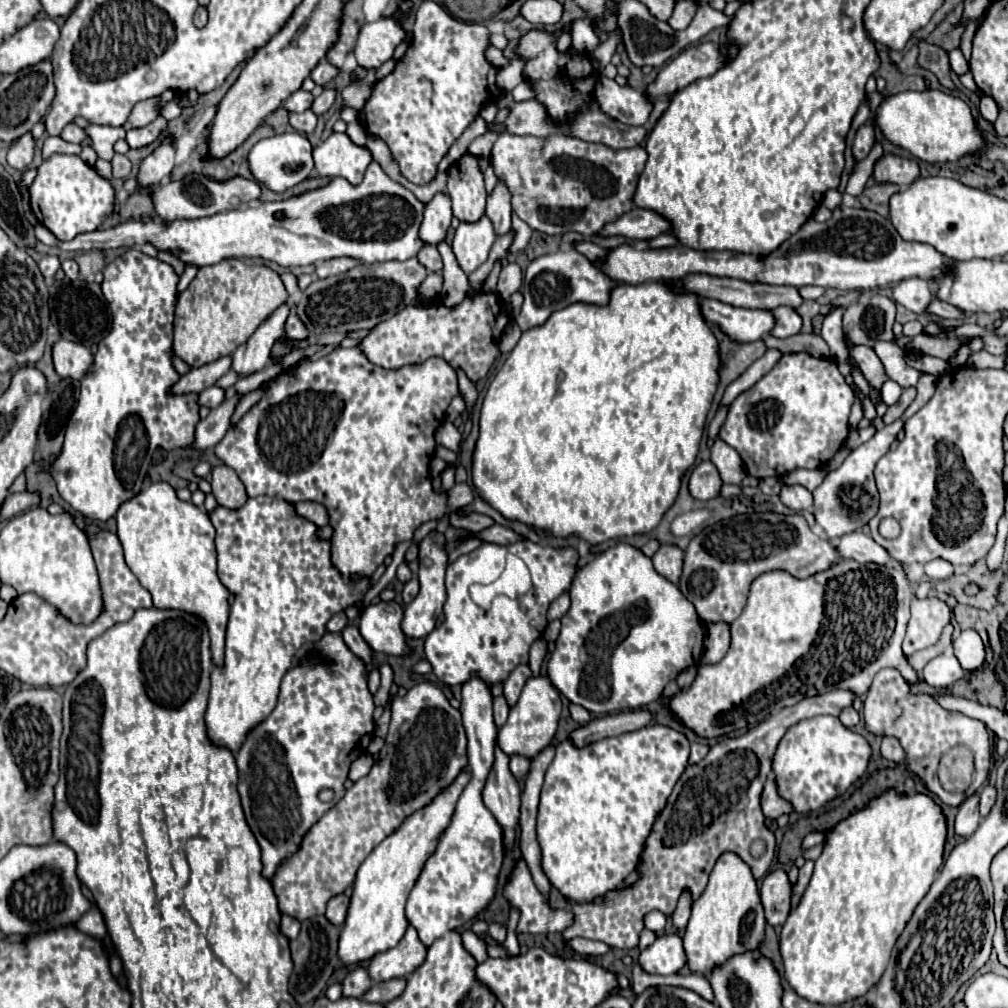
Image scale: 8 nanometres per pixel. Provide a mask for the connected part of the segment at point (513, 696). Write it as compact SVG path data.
M518 665L510 677L504 681L504 695L508 699L508 705L514 705L522 693L522 687L526 683L526 679L532 677L532 671L528 665Z

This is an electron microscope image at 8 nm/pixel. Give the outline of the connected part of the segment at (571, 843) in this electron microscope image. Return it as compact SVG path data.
M646 725L638 731L608 737L582 749L574 747L570 741L562 741L556 747L556 757L546 771L540 795L536 833L542 851L542 871L564 899L570 903L590 903L616 889L636 869L642 843L646 843L646 835L650 835L658 811L666 807L674 783L686 769L688 753L688 739L662 725Z

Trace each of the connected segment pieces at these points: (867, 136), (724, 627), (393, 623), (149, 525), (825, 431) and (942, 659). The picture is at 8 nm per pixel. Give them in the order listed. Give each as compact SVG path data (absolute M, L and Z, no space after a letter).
M864 123L860 125L860 129L856 131L856 137L854 137L854 145L852 145L852 153L854 153L854 159L860 161L864 159L872 145L874 145L874 139L876 139L876 129L872 123Z
M714 623L708 627L708 635L704 641L704 663L716 663L720 661L730 647L730 625L728 623Z
M380 601L364 609L358 629L364 641L372 647L372 651L394 655L394 657L410 655L406 635L400 627L402 615L404 611L396 601L390 601L390 603Z
M158 481L122 503L116 523L126 565L138 577L140 585L150 591L154 607L182 609L202 617L208 623L212 639L212 659L216 665L222 665L230 593L216 575L216 531L208 513L194 503L180 501L170 483Z
M804 351L784 353L782 359L778 359L778 363L758 383L732 401L726 421L720 429L720 439L738 451L748 475L756 479L786 477L796 469L820 469L844 445L848 437L848 417L852 405L854 393L834 361L816 359Z
M938 655L934 659L930 659L924 667L924 681L934 687L934 689L944 689L950 687L952 683L956 683L960 677L968 675L970 671L960 669L958 661L954 655Z

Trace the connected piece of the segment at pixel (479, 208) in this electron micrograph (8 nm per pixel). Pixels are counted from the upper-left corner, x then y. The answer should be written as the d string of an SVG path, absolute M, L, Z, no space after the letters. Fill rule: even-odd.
M464 153L448 169L448 195L452 199L452 211L460 221L478 221L486 209L484 175L480 159Z

